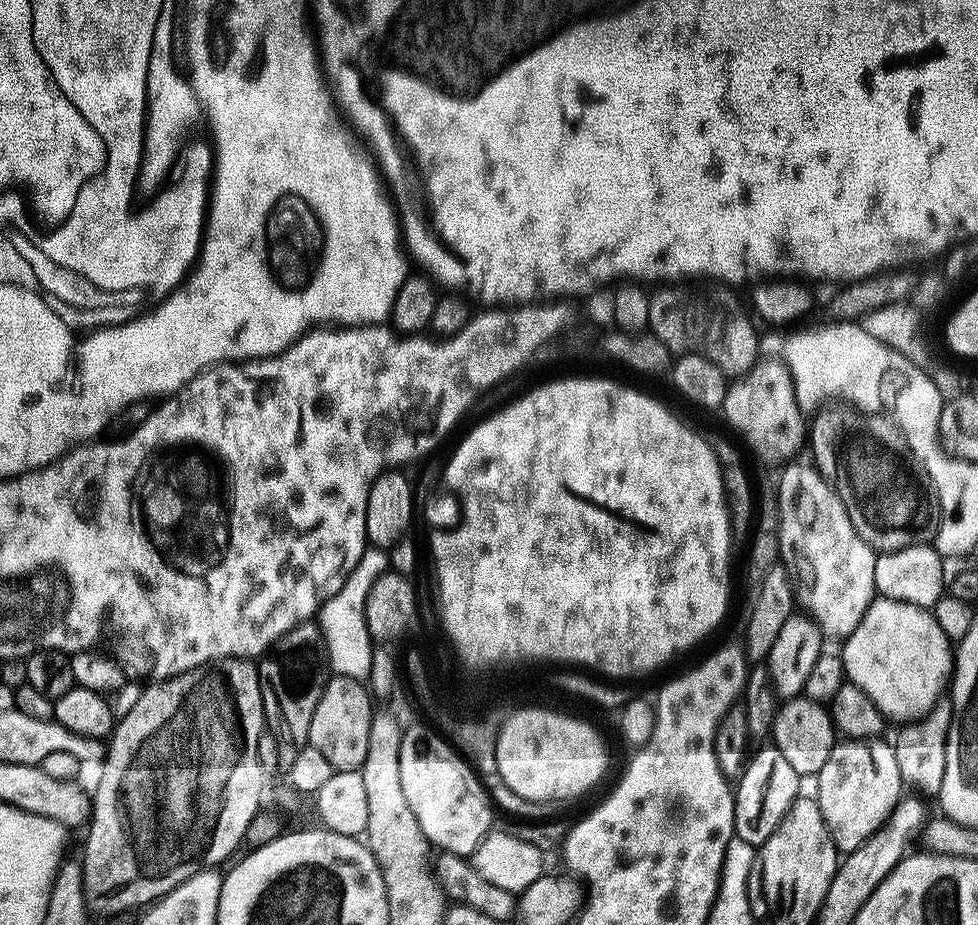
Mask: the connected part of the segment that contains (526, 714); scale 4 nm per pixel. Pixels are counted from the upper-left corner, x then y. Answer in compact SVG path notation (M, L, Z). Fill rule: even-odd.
M524 708L516 712L504 725L499 725L496 737L494 766L502 774L506 786L527 800L572 800L588 792L604 776L608 768L608 752L600 736L584 720L563 716L560 712L547 712L544 708Z

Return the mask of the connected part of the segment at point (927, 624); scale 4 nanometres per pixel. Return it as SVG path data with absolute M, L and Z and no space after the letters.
M877 598L843 644L847 679L858 685L889 721L919 719L941 697L940 691L949 687L954 652L929 609Z

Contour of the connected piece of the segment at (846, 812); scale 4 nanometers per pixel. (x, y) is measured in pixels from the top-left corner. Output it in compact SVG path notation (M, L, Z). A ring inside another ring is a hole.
M880 738L845 739L833 748L830 758L826 758L826 766L822 766L818 773L814 799L820 805L822 818L830 830L830 838L836 843L837 853L858 850L862 842L866 842L887 822L902 798L896 750L891 743L884 742Z

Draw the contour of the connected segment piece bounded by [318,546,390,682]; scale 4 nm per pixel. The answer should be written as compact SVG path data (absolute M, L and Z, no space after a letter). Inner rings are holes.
M365 547L362 558L358 558L358 562L351 565L350 571L343 577L344 585L325 604L323 601L319 609L318 623L324 633L324 644L328 647L328 662L331 671L337 676L361 682L368 679L374 641L366 626L366 594L370 594L370 586L374 586L377 578L389 568L390 556L385 549Z

